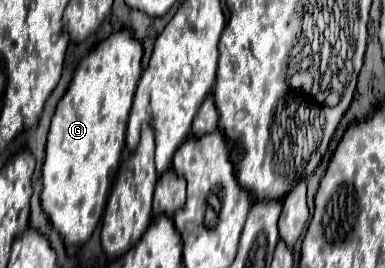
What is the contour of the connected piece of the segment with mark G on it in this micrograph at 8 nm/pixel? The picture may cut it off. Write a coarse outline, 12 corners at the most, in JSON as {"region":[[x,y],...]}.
{"region":[[121,30],[57,104],[41,206],[69,252],[119,170],[143,48]]}

